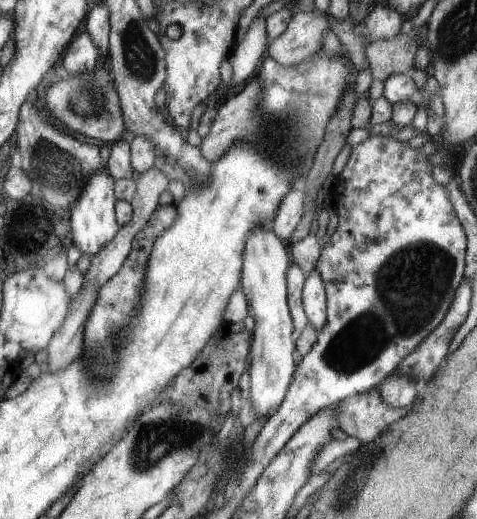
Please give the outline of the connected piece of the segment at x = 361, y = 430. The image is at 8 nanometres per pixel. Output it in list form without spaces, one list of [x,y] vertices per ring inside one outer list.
[[[369,388],[367,391],[345,397],[333,408],[338,420],[338,428],[348,436],[365,443],[381,436],[383,430],[391,422],[405,416],[411,406],[399,410],[391,408],[381,400],[377,389]]]

